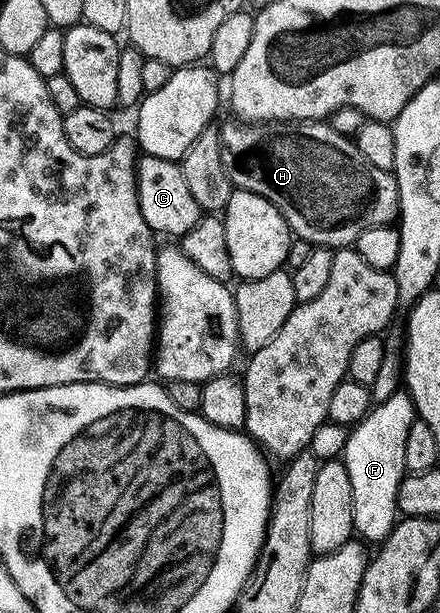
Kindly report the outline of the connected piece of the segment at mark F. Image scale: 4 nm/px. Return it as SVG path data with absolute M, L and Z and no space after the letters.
M399 391L389 394L380 405L372 404L362 421L348 432L341 460L345 471L349 471L351 524L354 532L367 541L382 542L395 527L395 495L407 473L405 443L416 419L413 399L406 391Z

